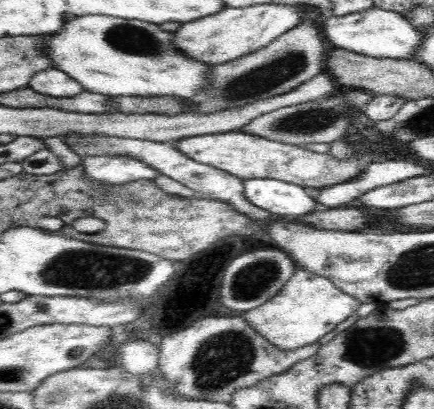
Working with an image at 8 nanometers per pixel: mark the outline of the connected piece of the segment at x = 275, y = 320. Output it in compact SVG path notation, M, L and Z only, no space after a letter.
M297 268L279 294L253 310L243 311L242 317L277 349L293 351L327 340L334 334L337 324L356 314L361 303L334 286L329 278Z

